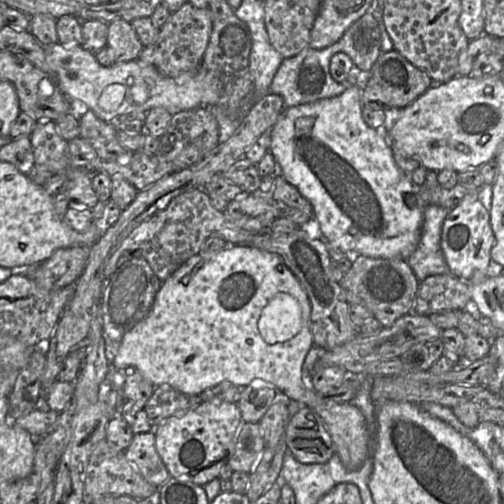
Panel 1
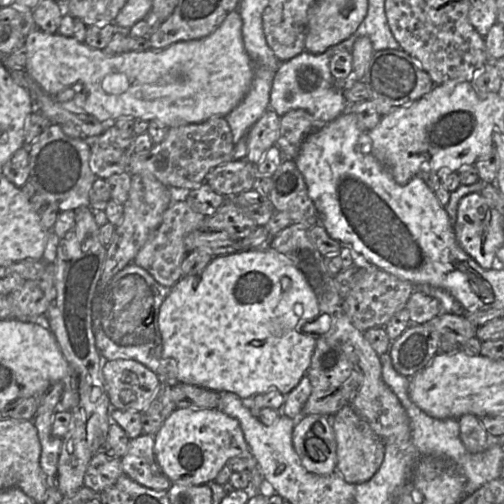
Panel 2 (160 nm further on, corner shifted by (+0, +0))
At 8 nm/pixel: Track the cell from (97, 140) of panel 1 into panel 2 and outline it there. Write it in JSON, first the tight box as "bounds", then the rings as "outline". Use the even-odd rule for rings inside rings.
{"bounds":[127,116,233,192],"outline":[[[213,116],[204,122],[170,127],[166,138],[146,154],[129,153],[127,172],[130,175],[151,174],[175,192],[188,192],[205,183],[210,170],[233,160],[233,136],[223,116]]]}

